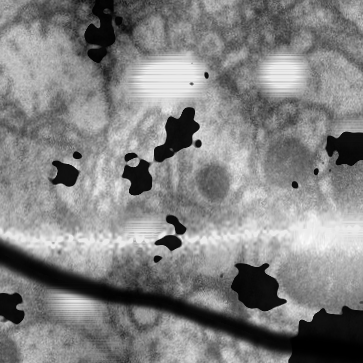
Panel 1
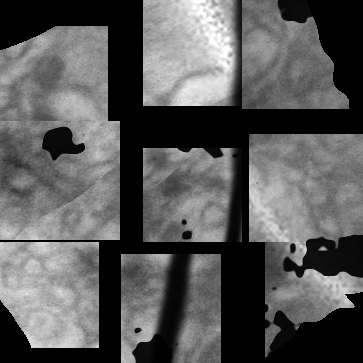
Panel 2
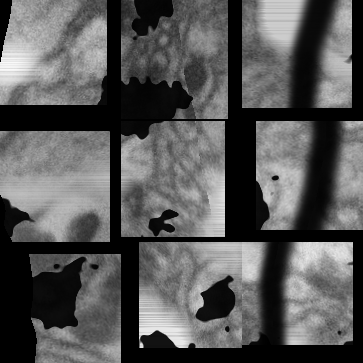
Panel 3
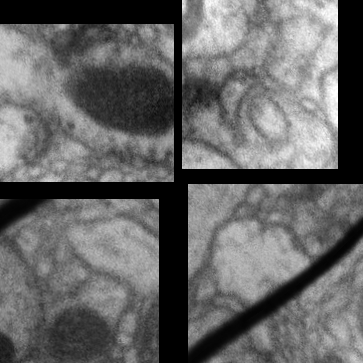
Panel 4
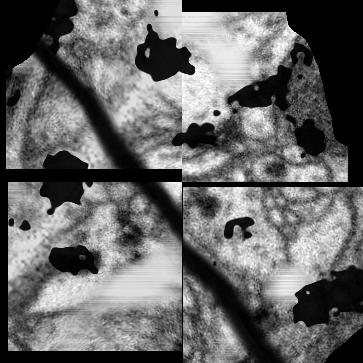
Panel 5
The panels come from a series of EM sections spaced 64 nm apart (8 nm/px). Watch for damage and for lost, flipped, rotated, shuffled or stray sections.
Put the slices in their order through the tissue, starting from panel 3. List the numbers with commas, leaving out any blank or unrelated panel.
3, 5, 2, 1, 4

